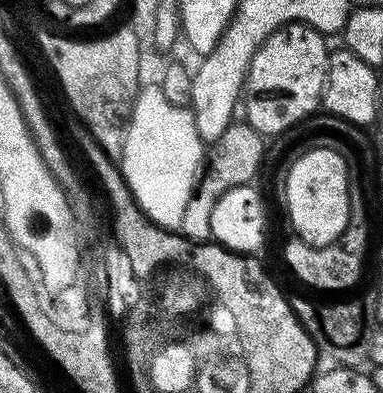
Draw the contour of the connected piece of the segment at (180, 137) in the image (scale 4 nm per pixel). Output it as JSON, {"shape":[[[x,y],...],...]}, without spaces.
{"shape":[[[160,85],[141,86],[125,126],[118,167],[140,208],[166,229],[179,230],[186,203],[196,188],[206,157],[200,130],[191,108],[171,104]]]}

